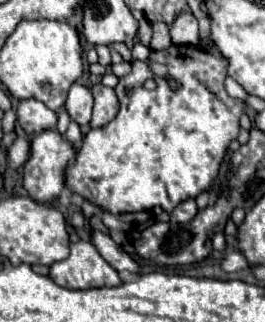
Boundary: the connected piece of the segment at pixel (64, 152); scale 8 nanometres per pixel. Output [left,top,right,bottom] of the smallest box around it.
[22,129,74,203]

